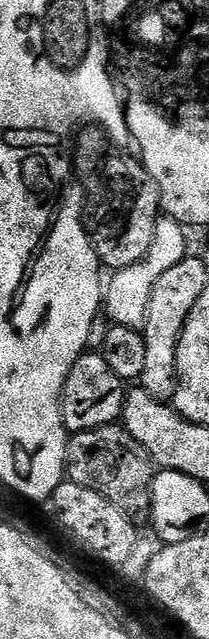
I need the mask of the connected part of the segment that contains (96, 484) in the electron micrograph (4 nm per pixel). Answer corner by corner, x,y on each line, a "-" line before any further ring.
117,423
71,434
68,443
67,480
98,491
106,499
110,499
110,503
114,503
129,515
147,514
151,510
152,484
157,472
158,466
152,462
152,456
148,454
146,447
142,447
142,443
138,443
138,439
134,439
134,435
130,435
130,431
126,431
123,424

